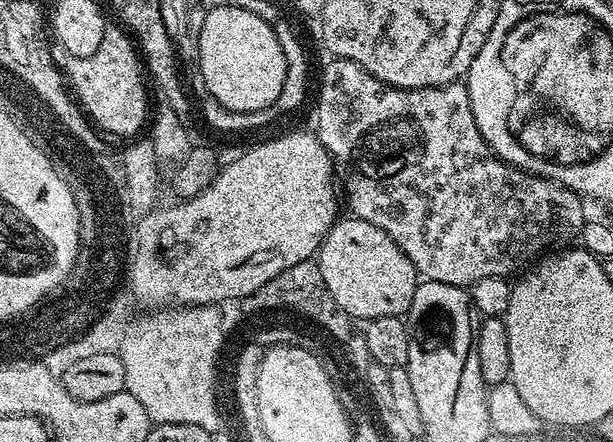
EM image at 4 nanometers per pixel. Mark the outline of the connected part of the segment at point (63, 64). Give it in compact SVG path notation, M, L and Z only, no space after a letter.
M106 25L103 40L91 56L86 58L65 56L60 59L59 65L62 75L76 82L77 90L97 118L97 122L107 127L107 132L114 139L129 140L142 133L140 130L145 122L145 109L149 106L148 100L145 99L147 74L143 69L143 59L134 39L120 25L117 26Z

